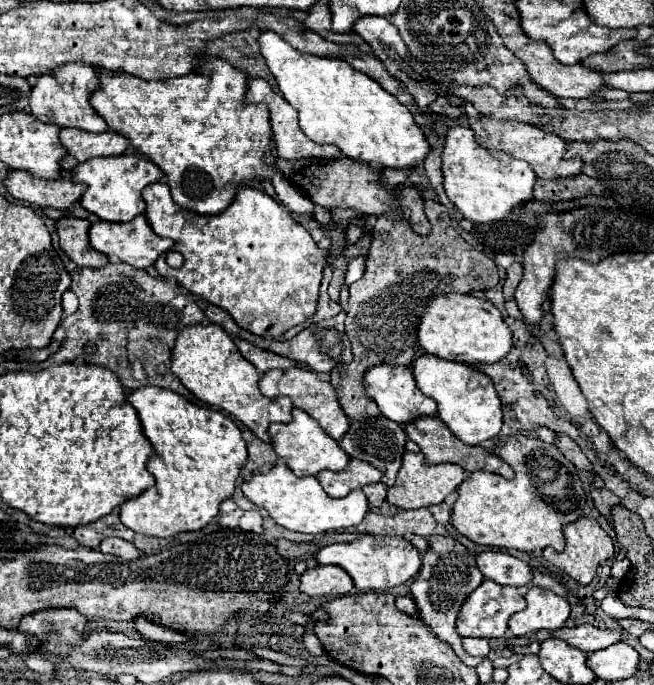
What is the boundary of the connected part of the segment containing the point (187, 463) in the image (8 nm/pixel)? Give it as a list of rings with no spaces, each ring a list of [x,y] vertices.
[[[142,386],[134,390],[128,396],[128,402],[136,408],[142,422],[142,430],[156,450],[156,454],[146,465],[147,470],[156,478],[156,484],[120,506],[122,524],[134,532],[160,538],[176,536],[186,530],[202,530],[218,514],[220,502],[234,494],[234,484],[240,474],[240,468],[246,466],[246,442],[242,440],[238,426],[218,410],[196,406],[186,398],[178,396],[176,392],[162,390],[156,386]]]

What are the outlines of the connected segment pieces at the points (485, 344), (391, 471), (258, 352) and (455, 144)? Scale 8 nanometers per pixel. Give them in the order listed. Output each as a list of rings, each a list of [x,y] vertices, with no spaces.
[[[446,294],[432,300],[418,326],[418,342],[428,354],[462,364],[494,364],[512,350],[512,332],[500,310],[486,298]]]
[[[374,416],[370,420],[350,420],[350,428],[346,432],[346,436],[340,440],[340,446],[350,452],[352,458],[370,462],[372,466],[376,466],[384,476],[382,482],[386,486],[394,484],[394,478],[400,470],[400,462],[402,462],[402,454],[404,454],[404,444],[406,444],[406,432],[400,424],[388,420],[386,416]]]
[[[234,336],[234,342],[236,342],[238,350],[242,352],[242,356],[244,356],[248,362],[252,362],[260,374],[264,374],[266,370],[272,370],[272,368],[286,370],[286,368],[296,366],[294,360],[282,358],[282,356],[278,356],[278,354],[274,354],[274,352],[268,352],[268,350],[262,350],[262,348],[258,348],[258,346],[254,346],[254,344],[246,342],[246,340],[242,340],[242,338],[236,338],[236,336]]]
[[[454,126],[448,130],[442,152],[442,172],[446,196],[464,214],[464,218],[474,224],[500,222],[518,206],[534,198],[536,174],[530,164],[484,148],[476,142],[474,130],[470,126]]]

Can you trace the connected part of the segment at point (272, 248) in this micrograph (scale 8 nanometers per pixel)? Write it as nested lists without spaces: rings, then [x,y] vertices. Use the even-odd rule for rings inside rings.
[[[166,182],[146,186],[142,196],[146,200],[146,218],[154,232],[158,236],[170,236],[174,240],[172,250],[184,256],[184,266],[180,270],[172,270],[166,262],[166,253],[162,254],[154,264],[160,276],[174,278],[194,296],[224,308],[240,328],[264,338],[276,340],[288,328],[314,316],[318,306],[322,268],[326,264],[328,252],[318,248],[312,236],[274,198],[262,190],[244,186],[236,194],[238,198],[234,198],[234,202],[226,208],[226,212],[220,212],[216,216],[196,216],[194,212],[188,212],[174,204]]]

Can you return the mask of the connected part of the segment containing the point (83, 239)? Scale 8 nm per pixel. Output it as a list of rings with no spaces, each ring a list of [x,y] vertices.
[[[70,216],[70,218],[58,220],[56,228],[58,228],[58,238],[60,238],[60,248],[68,254],[72,262],[86,268],[100,268],[108,264],[108,258],[96,252],[88,244],[88,228],[90,228],[88,220]]]

